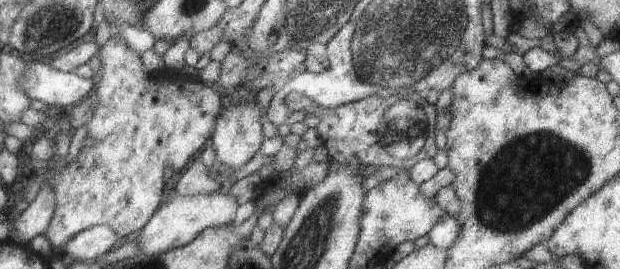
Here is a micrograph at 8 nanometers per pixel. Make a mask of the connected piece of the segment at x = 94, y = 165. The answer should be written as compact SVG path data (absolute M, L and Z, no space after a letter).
M114 33L97 55L100 69L92 88L96 101L90 119L84 124L86 135L93 144L82 147L74 160L60 166L57 171L48 169L30 178L21 197L29 204L45 184L52 190L55 210L43 236L54 248L63 248L76 234L95 225L108 226L121 241L140 232L163 201L164 168L170 167L172 172L186 169L206 147L220 115L221 96L210 86L204 86L198 77L188 77L180 70L165 66L146 73L140 54Z

